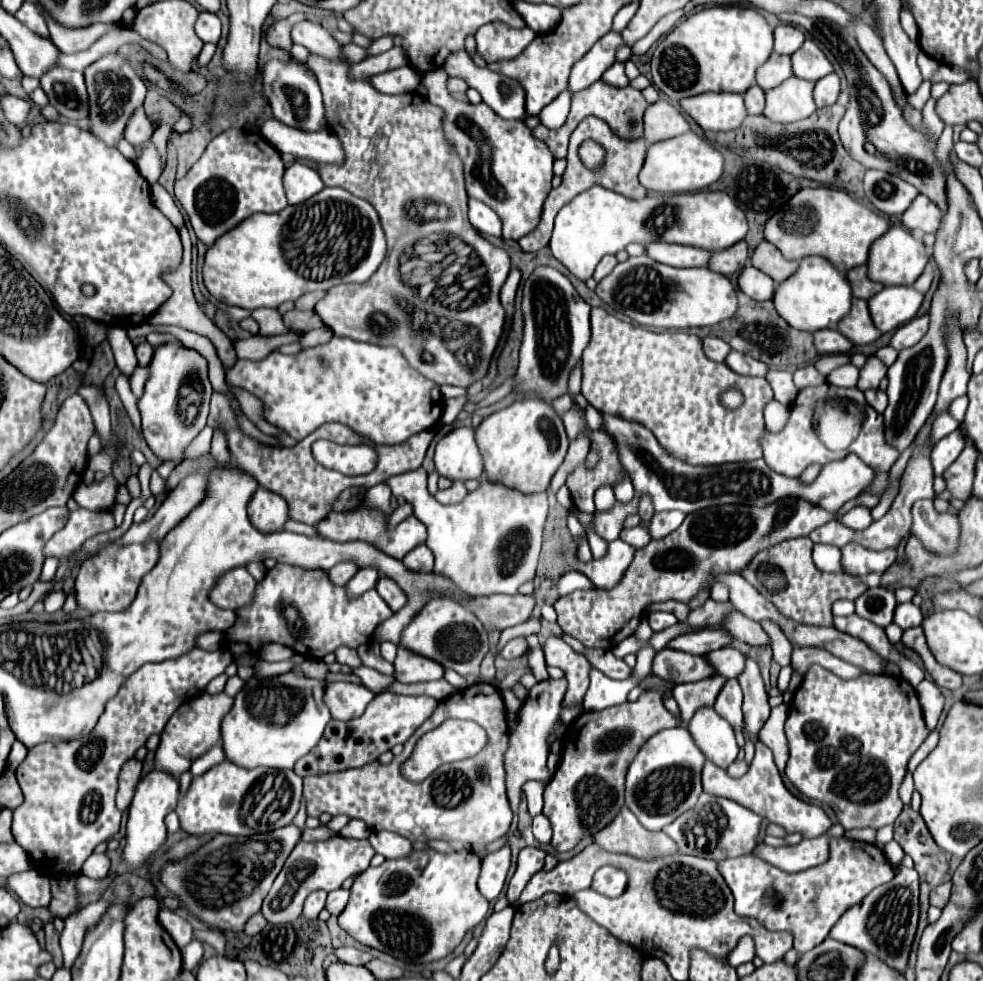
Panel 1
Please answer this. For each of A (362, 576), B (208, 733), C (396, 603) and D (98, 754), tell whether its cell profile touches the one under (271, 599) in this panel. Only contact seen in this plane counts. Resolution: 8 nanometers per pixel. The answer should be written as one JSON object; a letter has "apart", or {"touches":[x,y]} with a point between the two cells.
{"A":{"touches":[357,597]},"B":"apart","C":{"touches":[384,600]},"D":{"touches":[229,650]}}

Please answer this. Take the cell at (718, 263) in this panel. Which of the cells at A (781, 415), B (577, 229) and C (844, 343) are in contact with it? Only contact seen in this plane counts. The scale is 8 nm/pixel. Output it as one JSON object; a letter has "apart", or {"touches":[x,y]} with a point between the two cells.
{"A":"apart","B":{"touches":[730,246]},"C":"apart"}

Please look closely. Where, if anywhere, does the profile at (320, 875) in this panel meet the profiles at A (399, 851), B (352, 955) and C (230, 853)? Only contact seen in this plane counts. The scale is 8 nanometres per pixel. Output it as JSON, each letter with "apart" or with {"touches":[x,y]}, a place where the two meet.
{"A":{"touches":[370,845]},"B":"apart","C":{"touches":[277,875]}}

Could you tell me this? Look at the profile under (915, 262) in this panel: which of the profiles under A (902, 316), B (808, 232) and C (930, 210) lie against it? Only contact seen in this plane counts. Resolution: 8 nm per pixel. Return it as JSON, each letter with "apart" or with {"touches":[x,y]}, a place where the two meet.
{"A":{"touches":[898,284]},"B":{"touches":[875,241]},"C":{"touches":[905,227]}}

